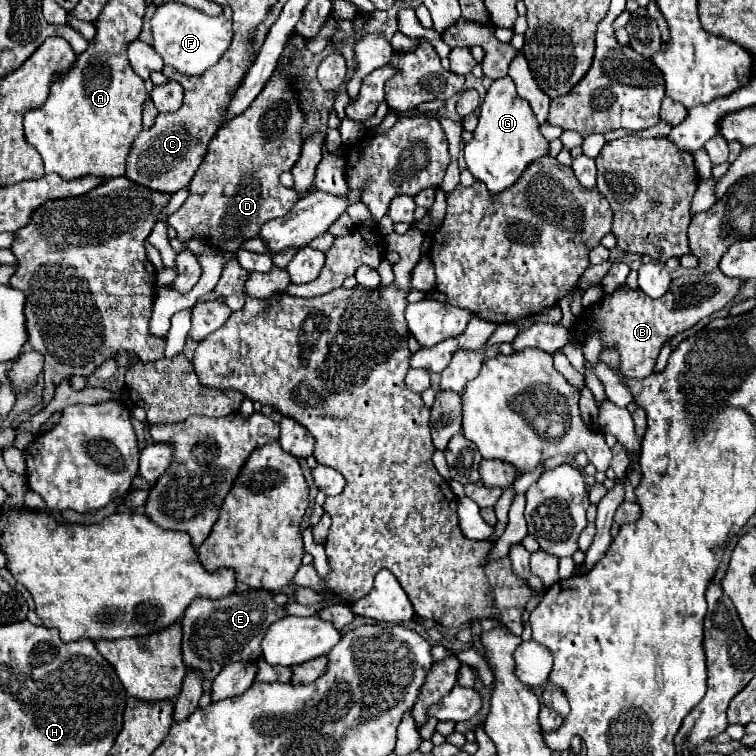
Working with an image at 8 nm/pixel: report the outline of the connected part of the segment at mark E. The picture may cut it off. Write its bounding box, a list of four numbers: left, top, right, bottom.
[181,591,285,681]

